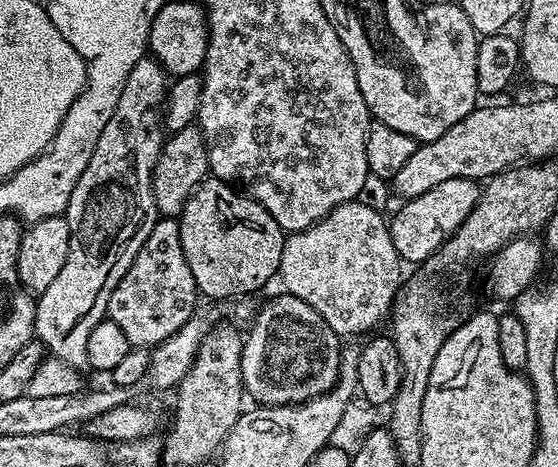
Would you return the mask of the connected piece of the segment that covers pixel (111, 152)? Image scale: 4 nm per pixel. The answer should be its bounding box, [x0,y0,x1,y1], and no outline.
[34,55,168,371]

